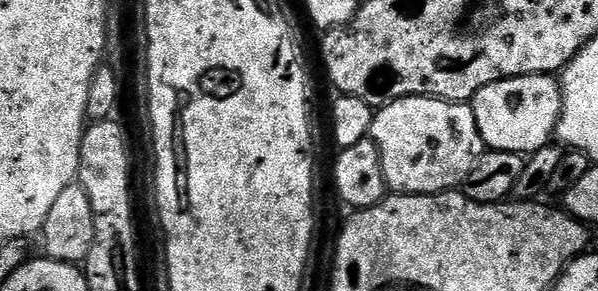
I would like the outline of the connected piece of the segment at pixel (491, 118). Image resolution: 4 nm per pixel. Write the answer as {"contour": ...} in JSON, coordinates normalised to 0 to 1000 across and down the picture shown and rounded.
{"contour":[[[926,258],[860,261],[811,296],[791,333],[798,447],[823,522],[886,529],[923,491],[941,361],[941,306]]]}

